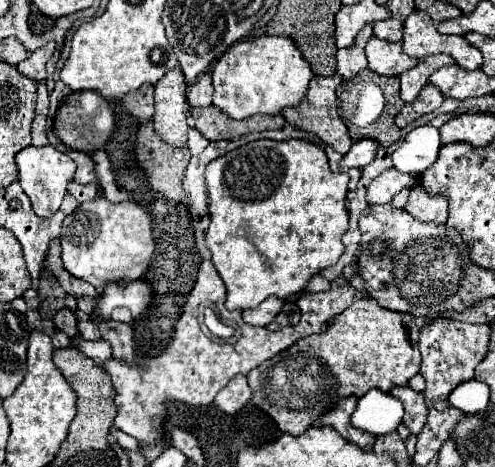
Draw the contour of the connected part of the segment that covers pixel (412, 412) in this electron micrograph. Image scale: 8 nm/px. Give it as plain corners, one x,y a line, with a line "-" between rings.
394,387
390,391
390,395
398,397
402,401
402,405
404,405
404,421
402,423
412,433
418,435
426,423
426,413
428,413
426,403
424,403
424,395
410,389
410,387

